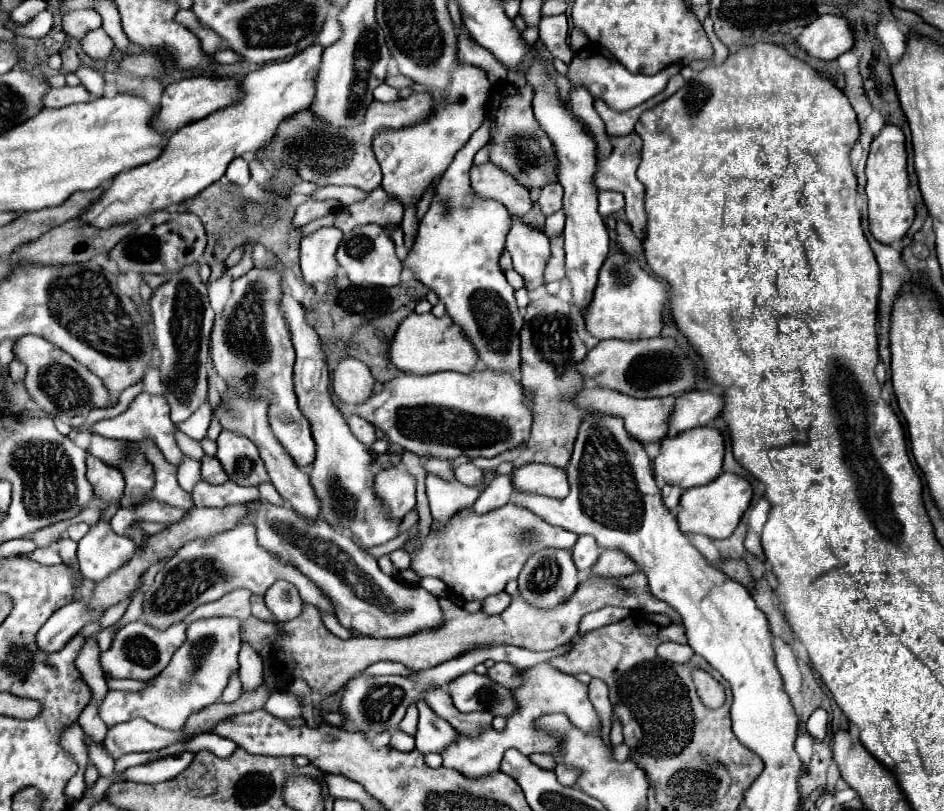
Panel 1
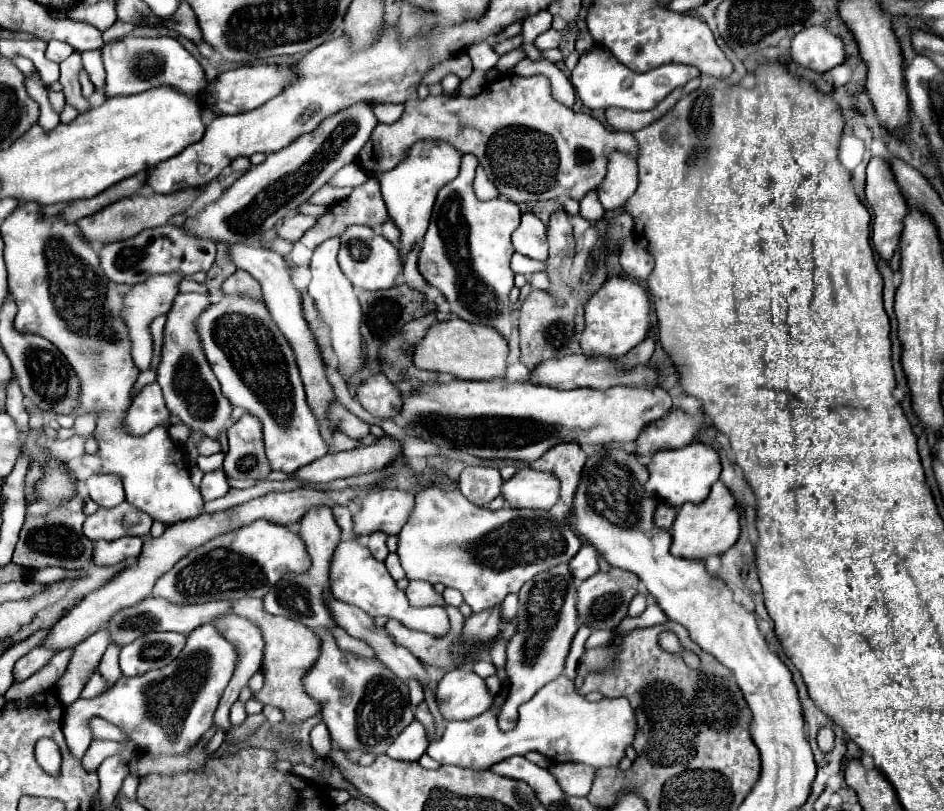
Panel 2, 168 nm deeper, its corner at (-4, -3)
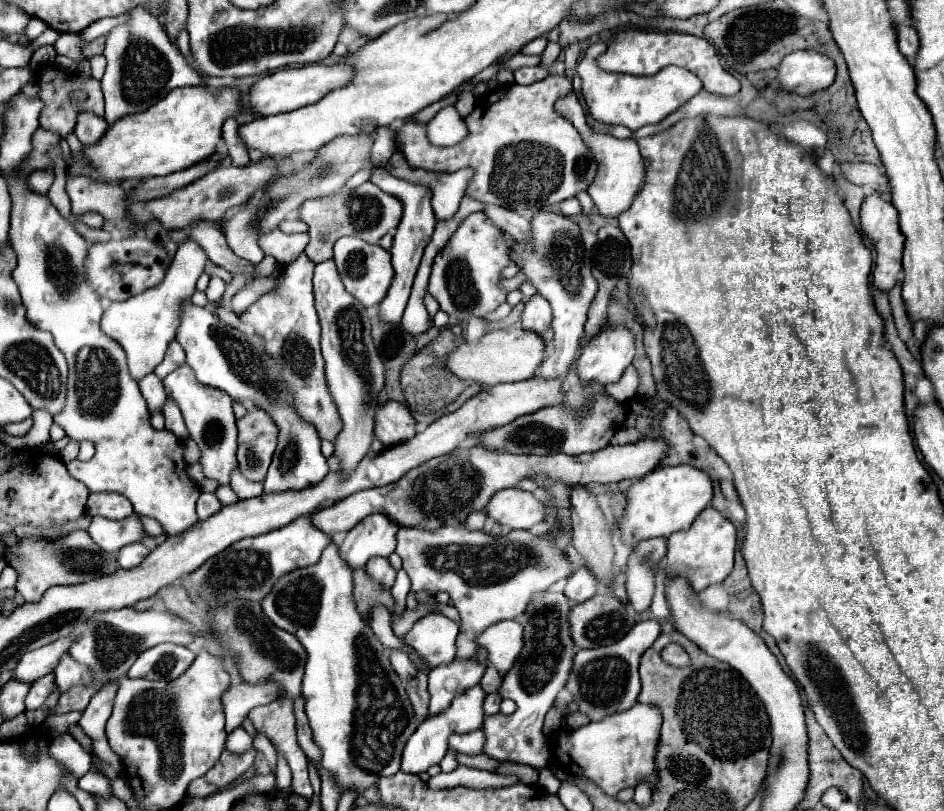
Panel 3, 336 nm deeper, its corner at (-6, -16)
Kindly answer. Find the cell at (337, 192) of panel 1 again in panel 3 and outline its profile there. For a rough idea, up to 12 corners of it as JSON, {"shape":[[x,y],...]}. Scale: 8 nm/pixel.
{"shape":[[287,218],[279,224],[287,234],[307,232],[299,218]]}

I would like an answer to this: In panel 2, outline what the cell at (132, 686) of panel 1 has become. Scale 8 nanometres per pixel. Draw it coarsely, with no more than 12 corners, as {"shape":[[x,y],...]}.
{"shape":[[95,671],[83,688],[80,697],[93,698],[109,689]]}

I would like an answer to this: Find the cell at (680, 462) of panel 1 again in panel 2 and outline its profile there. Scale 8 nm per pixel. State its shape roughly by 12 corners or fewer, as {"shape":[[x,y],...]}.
{"shape":[[711,445],[657,451],[645,495],[675,509],[707,499],[721,463]]}

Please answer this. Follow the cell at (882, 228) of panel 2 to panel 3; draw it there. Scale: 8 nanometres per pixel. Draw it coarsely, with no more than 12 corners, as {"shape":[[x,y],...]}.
{"shape":[[877,192],[861,204],[861,228],[877,252],[873,284],[889,292],[905,238],[895,206]]}

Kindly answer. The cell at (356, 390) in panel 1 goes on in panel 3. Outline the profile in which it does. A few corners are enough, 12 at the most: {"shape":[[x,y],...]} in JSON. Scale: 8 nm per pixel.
{"shape":[[387,400],[375,414],[375,438],[395,446],[415,436],[415,418]]}

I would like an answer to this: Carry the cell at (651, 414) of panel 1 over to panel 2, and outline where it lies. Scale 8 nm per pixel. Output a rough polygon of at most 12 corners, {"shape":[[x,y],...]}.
{"shape":[[453,381],[403,399],[413,437],[485,459],[631,443],[657,387]]}

